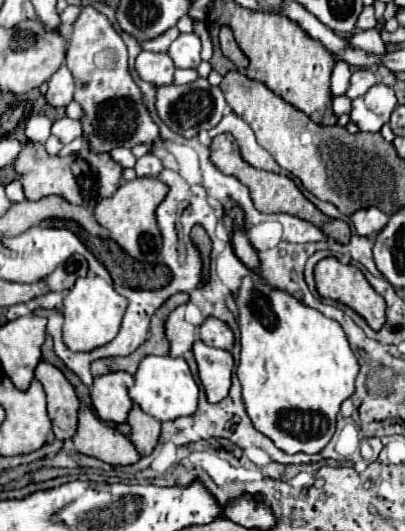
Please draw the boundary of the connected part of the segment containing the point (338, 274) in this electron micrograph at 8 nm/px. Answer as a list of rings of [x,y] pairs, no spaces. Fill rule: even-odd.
[[[333,256],[323,258],[315,266],[315,282],[317,282],[317,292],[323,298],[331,298],[331,300],[337,300],[337,302],[353,308],[357,314],[361,314],[367,320],[367,324],[373,330],[379,330],[385,324],[385,300],[371,288],[371,284],[367,282],[367,278],[363,276],[363,272],[357,266],[341,264]]]

